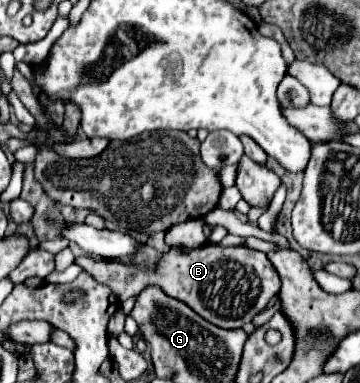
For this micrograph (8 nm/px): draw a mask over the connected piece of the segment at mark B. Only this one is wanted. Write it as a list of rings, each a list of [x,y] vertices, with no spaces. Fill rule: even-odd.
[[[204,244],[188,252],[170,248],[156,272],[144,272],[136,266],[124,266],[118,262],[98,262],[90,256],[76,258],[76,264],[90,272],[90,276],[94,276],[100,284],[110,286],[120,300],[136,296],[142,286],[156,284],[166,294],[186,302],[202,318],[222,328],[242,328],[246,322],[252,322],[252,318],[260,314],[280,290],[278,272],[270,266],[268,256],[248,246],[224,248],[218,244]]]

